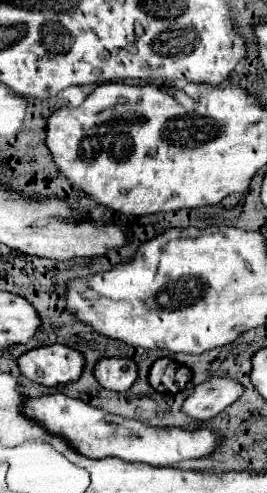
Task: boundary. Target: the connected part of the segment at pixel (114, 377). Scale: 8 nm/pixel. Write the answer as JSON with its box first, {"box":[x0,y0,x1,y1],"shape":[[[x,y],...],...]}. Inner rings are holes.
{"box":[94,359,138,391],"shape":[[[102,359],[94,375],[104,389],[128,391],[138,379],[138,365],[132,359]]]}

